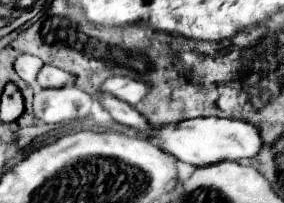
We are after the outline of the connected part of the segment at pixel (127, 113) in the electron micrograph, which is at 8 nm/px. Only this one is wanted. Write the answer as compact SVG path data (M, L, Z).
M104 94L100 98L100 104L110 112L110 116L118 122L124 124L140 134L144 134L150 140L158 140L162 150L172 154L174 158L188 162L192 166L208 166L220 160L238 160L238 158L252 158L260 152L262 148L262 138L256 130L256 126L242 122L242 120L228 120L228 118L194 118L194 120L182 120L176 124L164 124L160 128L154 128L152 124L146 122L146 118L136 112L130 104Z

